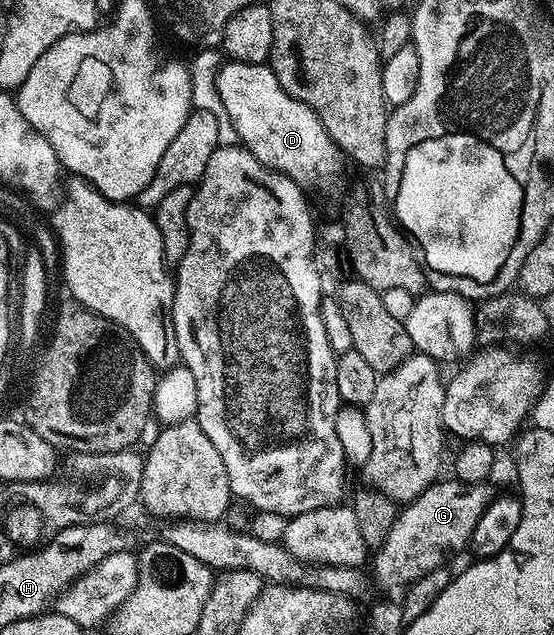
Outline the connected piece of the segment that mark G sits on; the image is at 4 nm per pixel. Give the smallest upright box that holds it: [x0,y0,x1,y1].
[373,479,491,590]

